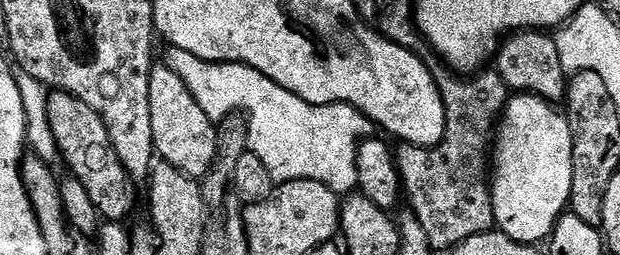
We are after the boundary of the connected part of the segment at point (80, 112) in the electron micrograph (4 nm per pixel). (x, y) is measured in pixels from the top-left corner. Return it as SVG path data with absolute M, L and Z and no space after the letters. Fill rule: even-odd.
M52 90L48 94L50 132L54 132L56 153L68 165L67 173L82 182L101 219L120 224L136 206L137 183L126 172L118 152L110 144L106 124L90 104L82 104L64 90Z

